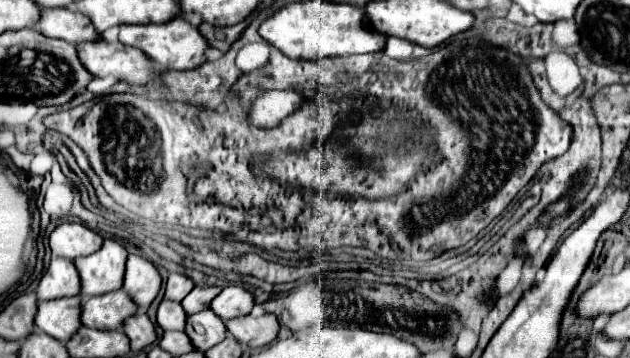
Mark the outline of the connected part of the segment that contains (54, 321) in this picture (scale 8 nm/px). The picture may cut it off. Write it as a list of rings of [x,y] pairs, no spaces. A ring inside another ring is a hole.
[[[80,295],[40,301],[38,315],[36,315],[36,327],[44,331],[46,335],[56,337],[58,341],[70,341],[70,335],[74,335],[74,331],[82,327],[80,309],[82,309]]]

